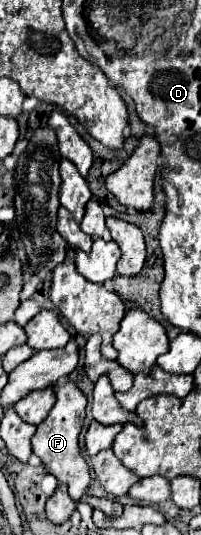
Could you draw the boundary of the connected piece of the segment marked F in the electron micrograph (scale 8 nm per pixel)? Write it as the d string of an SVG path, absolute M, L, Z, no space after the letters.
M64 382L64 384L56 384L56 404L50 410L50 414L46 416L46 420L38 426L34 438L32 438L32 450L38 458L42 458L42 464L46 466L46 470L50 474L54 474L58 478L60 484L68 486L68 494L72 500L82 500L82 496L86 494L86 488L90 484L90 470L86 460L80 454L80 446L78 446L78 434L84 426L84 408L86 408L86 396L72 384L72 382Z

